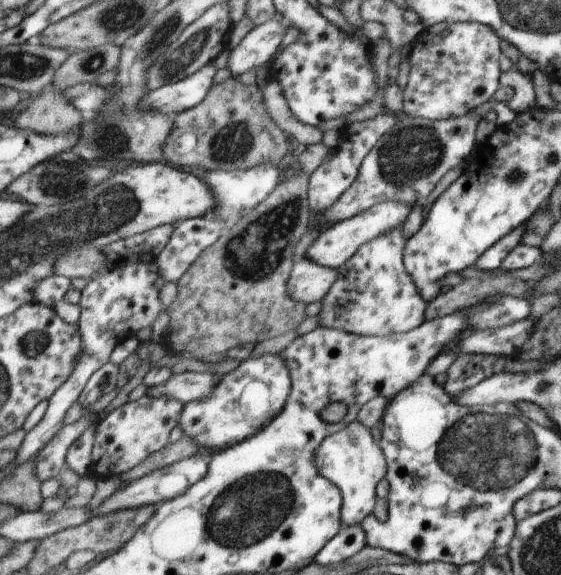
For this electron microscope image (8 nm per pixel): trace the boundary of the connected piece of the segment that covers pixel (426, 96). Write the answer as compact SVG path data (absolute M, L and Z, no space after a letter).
M464 21L424 28L409 48L409 79L402 91L402 113L429 121L466 115L498 91L499 54L499 40L489 26Z

